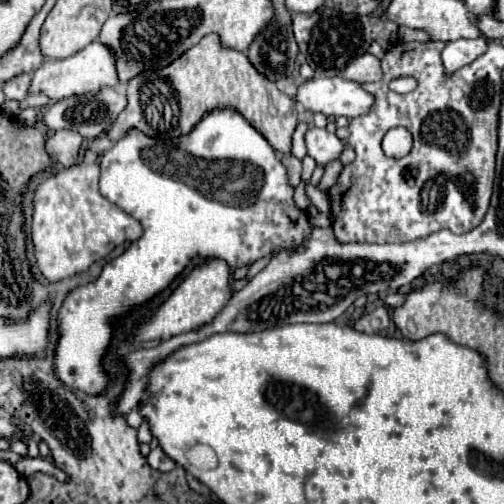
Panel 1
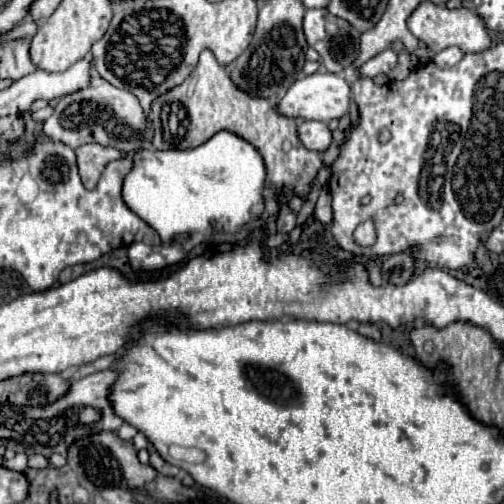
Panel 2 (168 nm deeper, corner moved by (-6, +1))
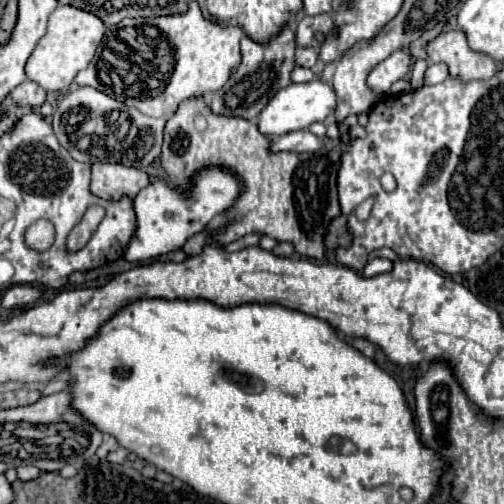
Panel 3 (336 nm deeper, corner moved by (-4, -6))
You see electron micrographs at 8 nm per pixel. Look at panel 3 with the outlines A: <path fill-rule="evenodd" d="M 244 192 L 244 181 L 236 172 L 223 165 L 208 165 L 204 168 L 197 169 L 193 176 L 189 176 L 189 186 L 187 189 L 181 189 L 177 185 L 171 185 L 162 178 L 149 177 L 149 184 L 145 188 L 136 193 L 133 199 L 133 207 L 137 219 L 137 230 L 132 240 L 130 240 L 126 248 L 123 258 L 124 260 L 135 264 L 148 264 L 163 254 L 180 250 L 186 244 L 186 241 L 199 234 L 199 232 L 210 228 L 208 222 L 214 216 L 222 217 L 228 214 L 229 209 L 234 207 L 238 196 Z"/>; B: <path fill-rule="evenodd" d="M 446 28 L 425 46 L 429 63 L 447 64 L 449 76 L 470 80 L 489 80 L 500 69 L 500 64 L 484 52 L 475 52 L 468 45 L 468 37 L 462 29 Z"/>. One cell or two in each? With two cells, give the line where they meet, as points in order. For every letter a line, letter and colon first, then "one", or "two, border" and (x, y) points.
A: one
B: one

